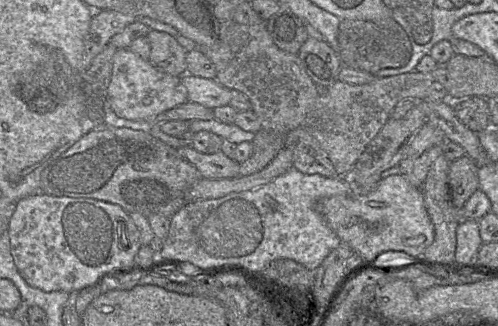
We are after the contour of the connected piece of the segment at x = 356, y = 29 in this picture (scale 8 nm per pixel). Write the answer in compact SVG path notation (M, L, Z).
M393 17L378 20L342 19L338 28L337 54L343 66L370 74L384 68L405 66L412 55L409 36Z

